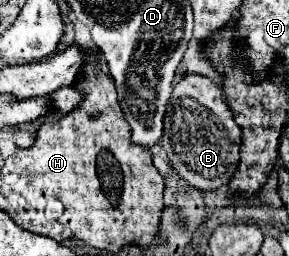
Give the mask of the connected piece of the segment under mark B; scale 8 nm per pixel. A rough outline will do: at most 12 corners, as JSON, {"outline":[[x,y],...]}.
{"outline":[[178,75],[164,149],[180,183],[228,185],[240,127],[210,77]]}

